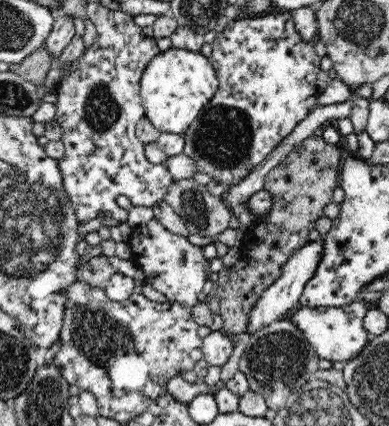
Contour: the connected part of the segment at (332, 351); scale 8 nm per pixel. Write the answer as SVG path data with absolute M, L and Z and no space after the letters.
M356 298L350 305L344 306L316 306L316 308L301 306L294 312L291 323L305 335L306 340L318 353L318 357L334 362L336 360L346 362L369 344L370 335L364 327L363 319L370 305L373 303Z

